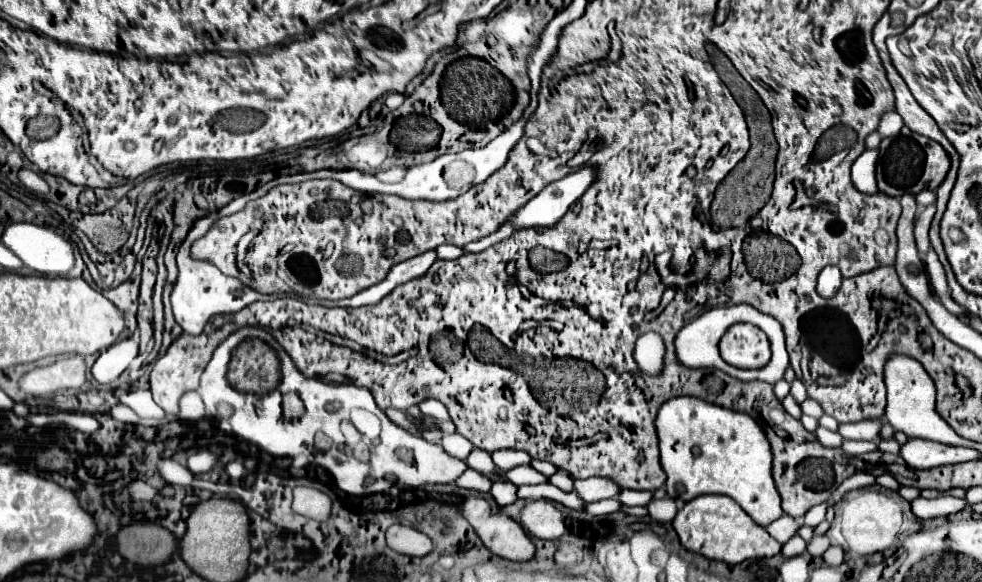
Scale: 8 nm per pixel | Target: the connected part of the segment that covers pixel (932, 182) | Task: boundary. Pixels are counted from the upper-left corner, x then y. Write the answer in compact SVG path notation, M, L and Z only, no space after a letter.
M907 128L893 138L883 138L879 146L877 158L877 186L881 192L889 196L903 196L903 194L917 194L921 190L935 192L937 186L943 182L949 170L949 154L935 142L925 136L919 136Z

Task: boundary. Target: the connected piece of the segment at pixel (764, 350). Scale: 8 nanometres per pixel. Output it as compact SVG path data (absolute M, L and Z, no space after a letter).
M753 324L731 326L719 342L721 358L735 368L763 368L769 358L769 340Z

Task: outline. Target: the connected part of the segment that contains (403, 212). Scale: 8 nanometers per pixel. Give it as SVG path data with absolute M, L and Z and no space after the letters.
M309 180L309 182L299 182L299 184L273 186L265 196L261 196L257 200L251 200L241 212L229 216L229 220L233 220L233 218L247 218L243 222L247 222L249 228L275 230L275 234L277 234L277 238L281 238L281 242L293 244L293 248L289 252L285 252L285 256L283 256L283 274L285 276L281 278L281 292L295 292L299 296L317 298L317 300L341 300L341 298L349 298L353 294L357 294L357 292L361 292L361 290L365 290L365 288L369 288L373 284L379 284L381 280L385 280L385 276L387 276L391 266L421 254L421 250L417 248L417 226L419 226L419 222L415 218L417 216L415 212L419 212L419 210L421 210L421 200L419 202L417 200L405 200L401 196L391 196L391 194L371 194L371 196L367 196L367 194L361 194L361 192L357 192L353 188L347 188L345 184L341 184L337 180Z

